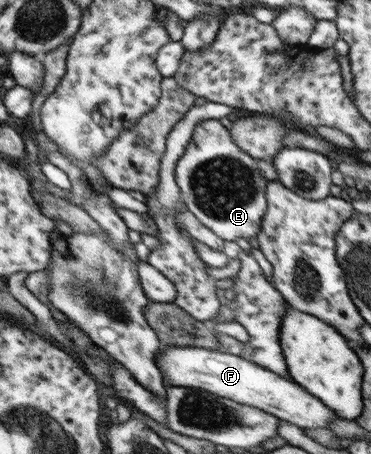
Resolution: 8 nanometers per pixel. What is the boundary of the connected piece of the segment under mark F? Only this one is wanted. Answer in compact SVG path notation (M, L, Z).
M170 346L158 350L154 362L171 386L205 390L219 397L256 407L303 429L328 428L331 420L341 418L293 379L285 379L240 355L202 347Z

